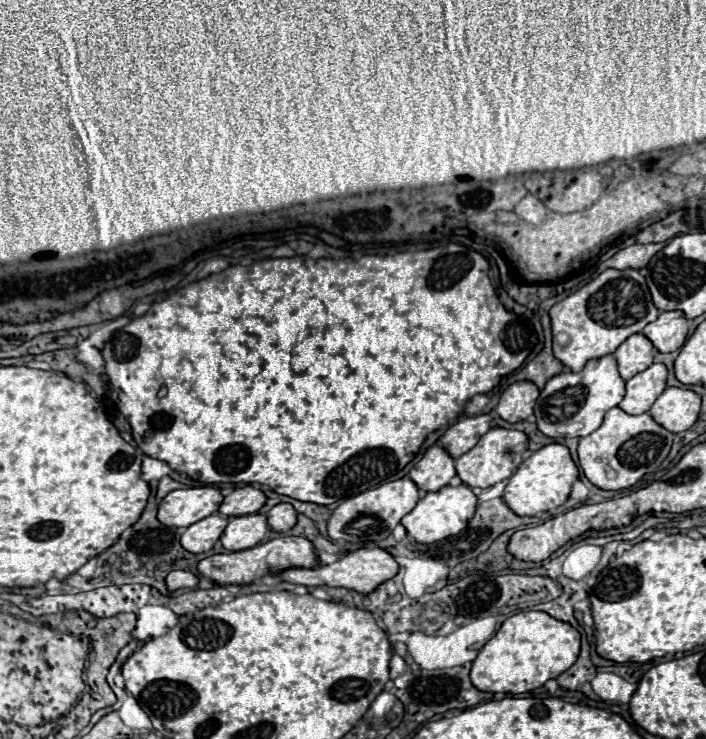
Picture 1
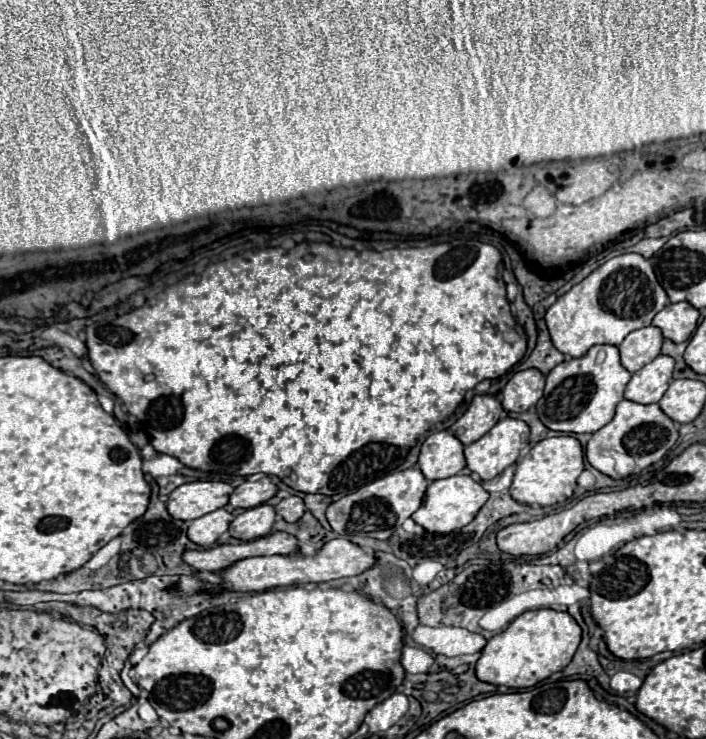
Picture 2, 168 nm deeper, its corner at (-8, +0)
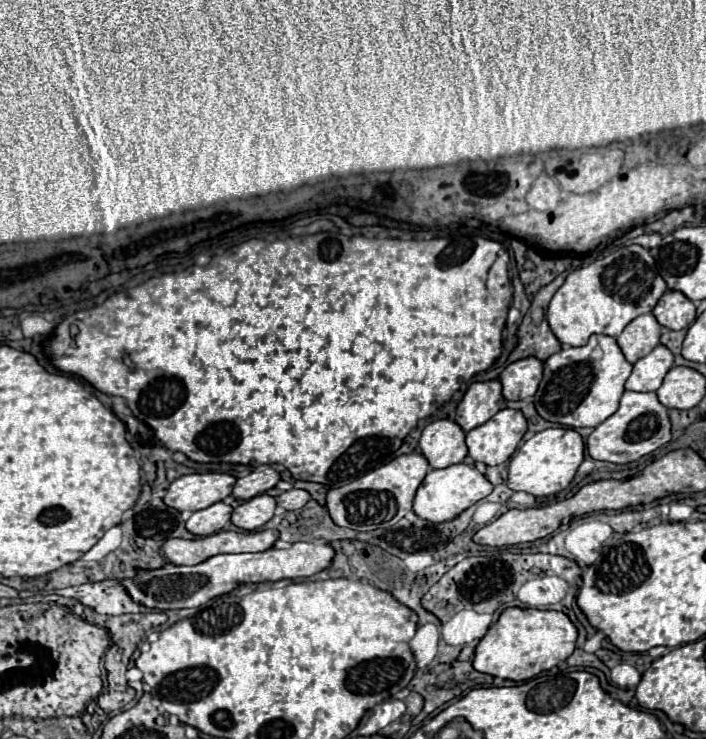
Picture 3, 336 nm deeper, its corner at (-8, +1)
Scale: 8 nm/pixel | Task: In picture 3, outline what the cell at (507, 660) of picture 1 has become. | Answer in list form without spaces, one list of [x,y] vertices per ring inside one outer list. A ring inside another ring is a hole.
[[[504,609],[500,619],[480,639],[474,657],[474,669],[492,677],[524,683],[542,671],[566,661],[576,647],[576,627],[562,611],[540,609]]]

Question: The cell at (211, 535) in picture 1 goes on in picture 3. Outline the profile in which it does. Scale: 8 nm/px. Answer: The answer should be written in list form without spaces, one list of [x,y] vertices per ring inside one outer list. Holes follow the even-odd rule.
[[[220,501],[210,505],[208,509],[194,511],[192,517],[186,521],[186,529],[196,537],[214,535],[224,529],[224,525],[230,521],[230,515],[232,515],[232,507]]]

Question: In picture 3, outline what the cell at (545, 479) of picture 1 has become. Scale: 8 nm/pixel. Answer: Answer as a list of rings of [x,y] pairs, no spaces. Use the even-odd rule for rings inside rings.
[[[546,429],[528,439],[510,459],[506,485],[512,491],[526,491],[534,497],[550,497],[564,491],[584,461],[584,441],[574,429]]]

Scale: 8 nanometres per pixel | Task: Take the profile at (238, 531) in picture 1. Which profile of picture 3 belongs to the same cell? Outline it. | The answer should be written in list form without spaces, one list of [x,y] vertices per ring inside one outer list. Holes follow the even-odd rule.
[[[264,493],[238,505],[232,513],[232,523],[244,531],[256,531],[274,517],[274,509],[276,509],[274,497]]]

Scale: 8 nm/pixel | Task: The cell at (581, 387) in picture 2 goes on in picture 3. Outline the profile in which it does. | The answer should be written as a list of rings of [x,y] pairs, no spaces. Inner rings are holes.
[[[592,335],[588,345],[564,347],[544,363],[544,379],[534,395],[536,411],[542,419],[572,429],[598,427],[616,413],[630,373],[632,365],[626,363],[616,339],[608,335]]]

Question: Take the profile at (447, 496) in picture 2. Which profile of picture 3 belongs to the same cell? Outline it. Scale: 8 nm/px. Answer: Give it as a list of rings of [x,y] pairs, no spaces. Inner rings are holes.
[[[458,463],[458,465],[446,467],[446,469],[432,469],[416,491],[414,513],[420,519],[426,519],[430,523],[446,523],[446,521],[456,519],[462,511],[466,511],[480,499],[488,497],[492,493],[492,489],[494,489],[492,483],[472,465]]]

